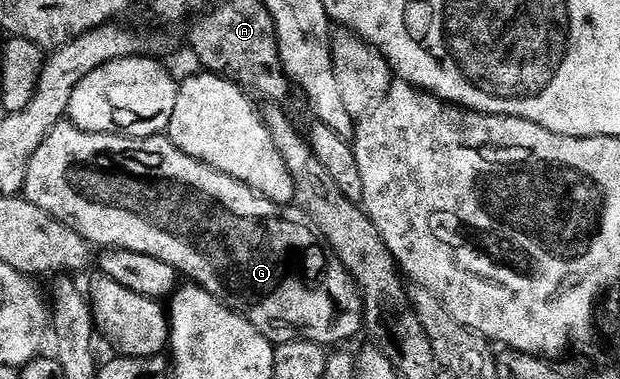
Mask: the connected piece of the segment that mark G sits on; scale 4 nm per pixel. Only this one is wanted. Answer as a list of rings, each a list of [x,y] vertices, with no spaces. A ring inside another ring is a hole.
[[[62,121],[42,141],[42,145],[38,145],[28,166],[22,195],[34,205],[38,205],[38,209],[52,215],[62,225],[81,235],[90,245],[96,246],[97,243],[97,248],[100,249],[121,247],[134,253],[146,253],[146,257],[158,257],[158,261],[166,261],[166,265],[173,267],[183,278],[184,275],[188,278],[185,280],[210,293],[210,297],[226,305],[229,311],[238,313],[243,319],[250,321],[250,325],[254,325],[254,329],[258,329],[258,333],[262,333],[262,337],[266,337],[273,345],[289,343],[295,339],[329,345],[328,343],[344,343],[356,334],[361,334],[364,326],[364,300],[360,298],[360,288],[356,286],[352,274],[344,268],[342,261],[338,261],[332,248],[324,242],[319,231],[303,217],[291,219],[281,204],[262,197],[254,189],[242,185],[242,181],[182,153],[163,134],[151,135],[145,139],[131,139],[129,135],[103,135],[93,131],[81,131],[71,121]]]

